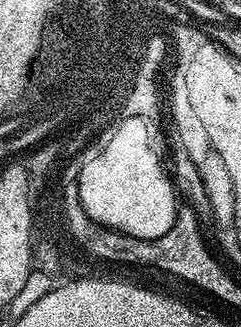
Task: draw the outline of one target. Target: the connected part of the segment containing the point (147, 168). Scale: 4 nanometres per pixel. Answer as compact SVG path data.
M138 121L115 126L105 138L102 151L84 161L84 169L78 177L78 190L84 211L88 211L96 223L130 237L151 241L172 227L178 216L179 202L174 201L174 185L162 170L164 161L155 160L154 153L146 150L145 142L146 132L138 126Z

